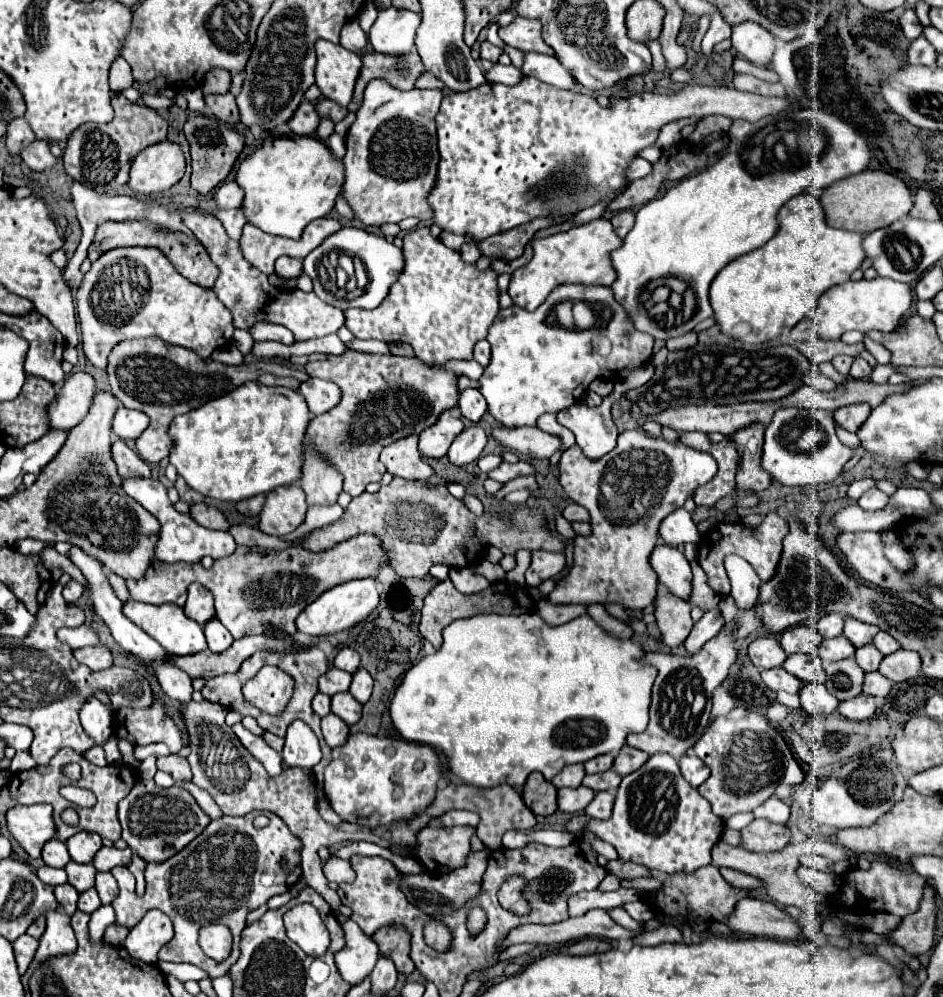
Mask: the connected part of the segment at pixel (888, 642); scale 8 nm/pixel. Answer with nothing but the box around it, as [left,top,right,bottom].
[874,631,900,655]

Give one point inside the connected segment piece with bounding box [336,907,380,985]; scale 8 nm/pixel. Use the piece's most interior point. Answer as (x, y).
(355, 961)

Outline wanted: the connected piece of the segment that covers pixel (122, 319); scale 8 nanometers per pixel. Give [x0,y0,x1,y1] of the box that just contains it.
[76,247,234,369]

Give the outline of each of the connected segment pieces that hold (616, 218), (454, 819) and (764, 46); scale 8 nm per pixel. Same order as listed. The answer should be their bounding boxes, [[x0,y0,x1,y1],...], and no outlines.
[[610,209,634,239],[440,811,480,827],[732,23,776,65]]

